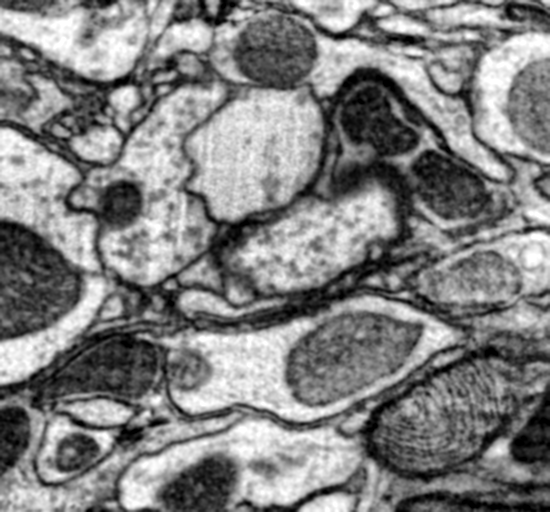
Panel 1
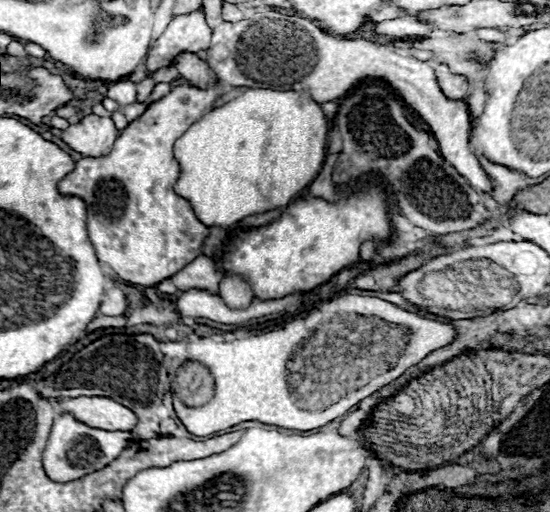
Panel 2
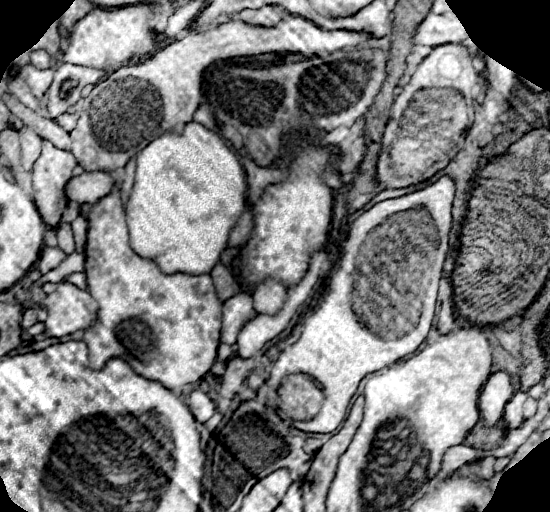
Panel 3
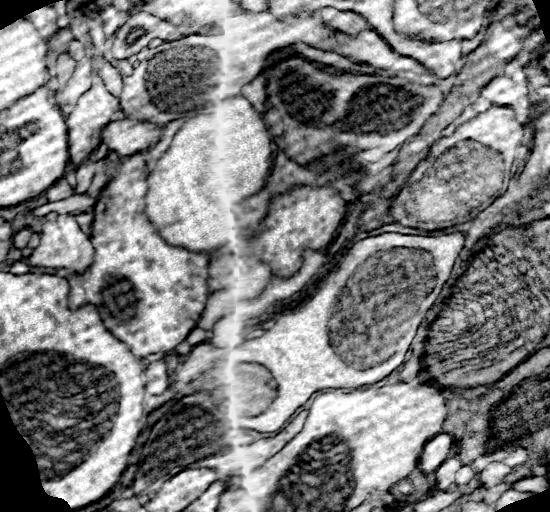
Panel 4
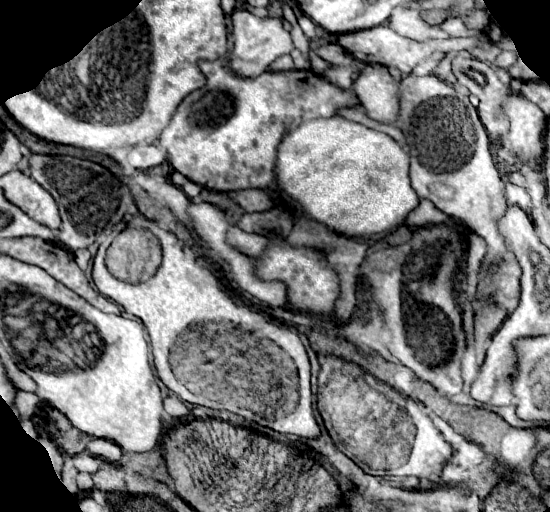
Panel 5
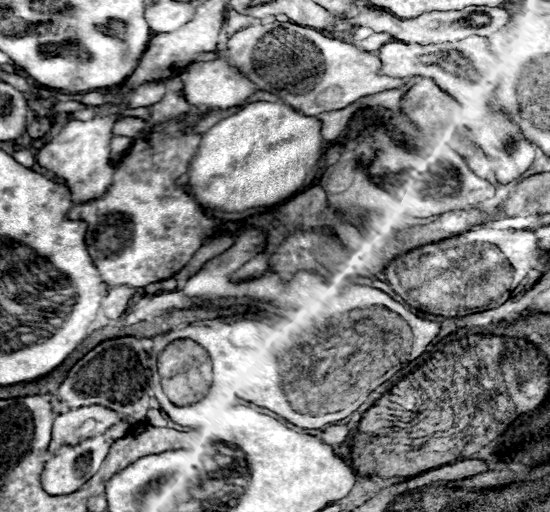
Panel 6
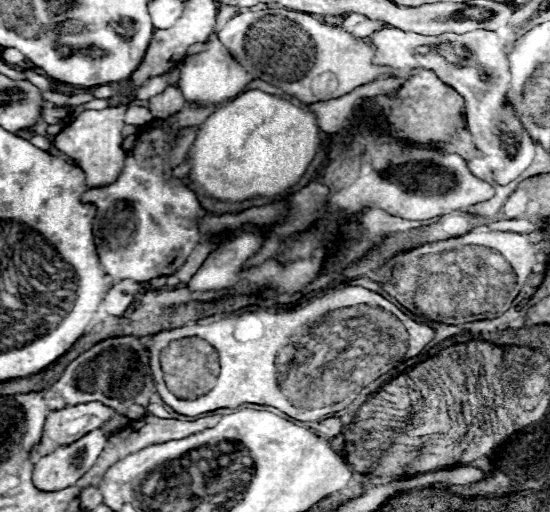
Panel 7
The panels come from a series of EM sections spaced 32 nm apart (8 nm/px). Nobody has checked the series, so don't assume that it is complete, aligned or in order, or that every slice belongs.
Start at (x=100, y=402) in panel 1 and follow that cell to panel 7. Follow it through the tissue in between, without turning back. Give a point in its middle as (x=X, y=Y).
(x=63, y=427)

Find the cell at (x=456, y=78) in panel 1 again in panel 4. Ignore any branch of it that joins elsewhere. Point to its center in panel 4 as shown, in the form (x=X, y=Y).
(x=350, y=23)

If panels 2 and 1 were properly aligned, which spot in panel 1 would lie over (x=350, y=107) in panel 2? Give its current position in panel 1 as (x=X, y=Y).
(x=347, y=105)

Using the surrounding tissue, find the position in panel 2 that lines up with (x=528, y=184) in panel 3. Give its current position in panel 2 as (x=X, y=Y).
(x=498, y=387)

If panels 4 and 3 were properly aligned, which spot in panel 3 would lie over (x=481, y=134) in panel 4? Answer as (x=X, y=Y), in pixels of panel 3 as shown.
(x=431, y=79)

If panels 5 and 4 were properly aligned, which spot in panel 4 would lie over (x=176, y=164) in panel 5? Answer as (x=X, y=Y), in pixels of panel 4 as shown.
(x=169, y=346)

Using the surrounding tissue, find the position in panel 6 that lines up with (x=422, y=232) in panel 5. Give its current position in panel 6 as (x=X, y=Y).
(x=344, y=133)

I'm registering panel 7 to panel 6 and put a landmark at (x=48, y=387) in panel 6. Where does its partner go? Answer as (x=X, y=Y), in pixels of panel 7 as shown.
(x=42, y=384)

